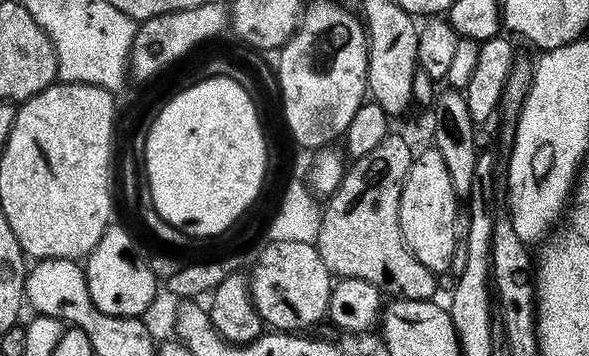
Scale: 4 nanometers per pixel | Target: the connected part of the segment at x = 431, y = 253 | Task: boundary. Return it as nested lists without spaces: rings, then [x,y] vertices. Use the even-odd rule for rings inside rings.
[[[427,147],[424,153],[416,152],[401,191],[399,237],[417,263],[425,266],[430,273],[442,275],[454,263],[455,257],[457,261],[455,216],[459,209],[461,213],[461,201],[455,196],[445,159],[441,159],[441,151]]]

